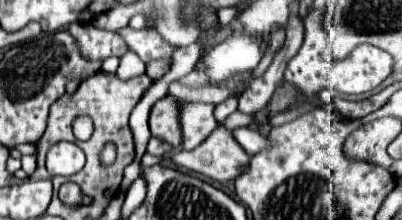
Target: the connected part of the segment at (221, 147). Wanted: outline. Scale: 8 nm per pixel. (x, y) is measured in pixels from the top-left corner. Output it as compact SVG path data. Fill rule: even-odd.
M228 98L226 102L218 104L214 116L218 118L220 124L218 124L218 128L214 130L214 134L210 134L210 138L206 138L206 142L202 142L202 146L198 146L198 150L190 150L190 152L180 150L180 152L176 152L174 158L172 158L172 162L174 162L176 166L182 166L182 168L186 168L186 170L190 170L190 172L196 172L196 174L202 174L202 176L212 178L212 180L216 180L216 182L234 180L236 176L240 176L240 174L248 168L252 156L250 156L246 150L242 150L242 146L238 146L236 138L232 136L232 130L228 130L228 128L224 126L224 120L236 110L236 106L238 106L238 100L236 100L236 98Z

